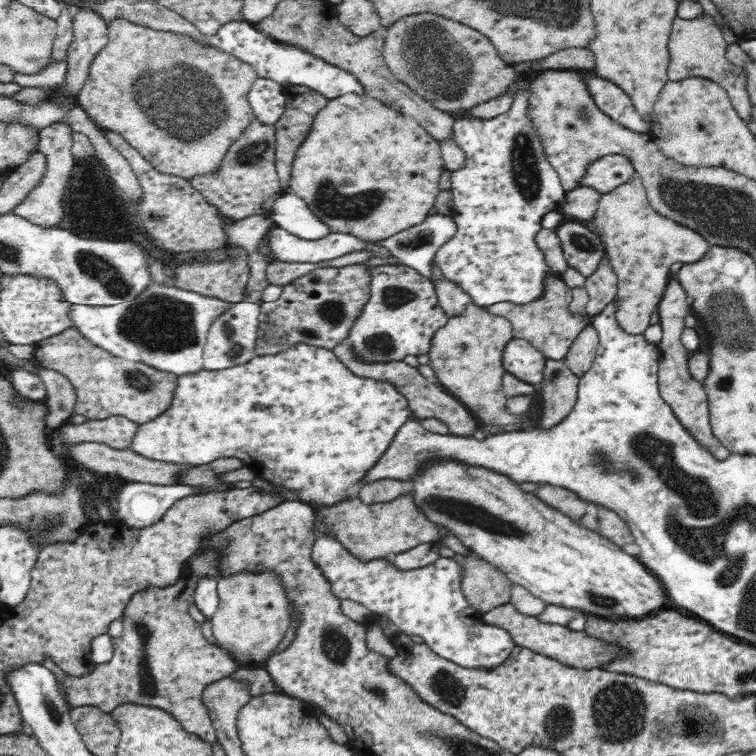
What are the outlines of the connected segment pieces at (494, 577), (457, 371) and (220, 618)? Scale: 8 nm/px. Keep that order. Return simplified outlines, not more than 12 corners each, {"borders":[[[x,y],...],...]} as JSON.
{"borders":[[[472,550],[452,558],[476,612],[510,604],[514,584]],[[466,304],[434,334],[428,366],[480,426],[522,430],[508,412],[502,352],[514,330]],[[274,570],[218,576],[214,636],[264,662],[294,612]]]}

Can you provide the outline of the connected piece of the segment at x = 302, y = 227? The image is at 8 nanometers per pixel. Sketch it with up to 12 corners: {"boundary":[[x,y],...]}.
{"boundary":[[284,192],[270,218],[302,240],[322,240],[330,226],[308,202]]}

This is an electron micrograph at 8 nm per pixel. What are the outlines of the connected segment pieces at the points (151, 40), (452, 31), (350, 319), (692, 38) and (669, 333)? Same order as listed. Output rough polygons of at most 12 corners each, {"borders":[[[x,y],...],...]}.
{"borders":[[[108,24],[80,108],[158,172],[214,172],[254,122],[234,54]],[[436,14],[386,28],[392,74],[460,116],[518,72],[474,28]],[[320,266],[260,306],[256,354],[346,342],[374,266]],[[712,18],[672,22],[670,80],[698,76],[728,92],[754,128],[748,74],[728,60]],[[670,278],[658,304],[660,396],[696,442],[720,462],[730,450],[710,424],[702,382],[682,344],[692,300]]]}

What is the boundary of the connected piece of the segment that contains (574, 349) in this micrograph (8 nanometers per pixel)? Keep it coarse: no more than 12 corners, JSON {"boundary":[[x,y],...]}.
{"boundary":[[590,324],[570,344],[564,360],[582,378],[596,360],[598,330]]}

